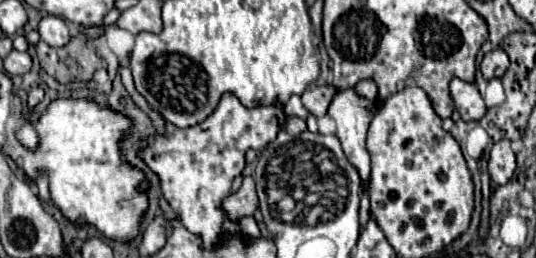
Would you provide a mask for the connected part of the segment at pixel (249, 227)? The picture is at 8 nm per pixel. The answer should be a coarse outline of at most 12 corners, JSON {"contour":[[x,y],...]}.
{"contour":[[242,217],[240,227],[246,241],[260,237],[254,217]]}

